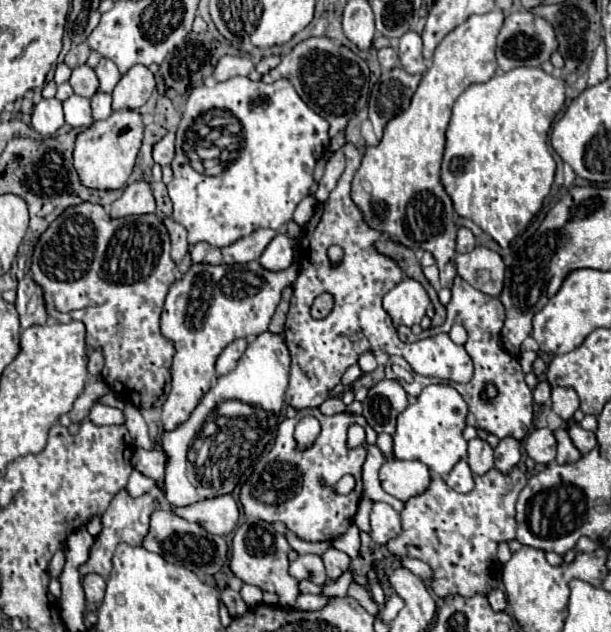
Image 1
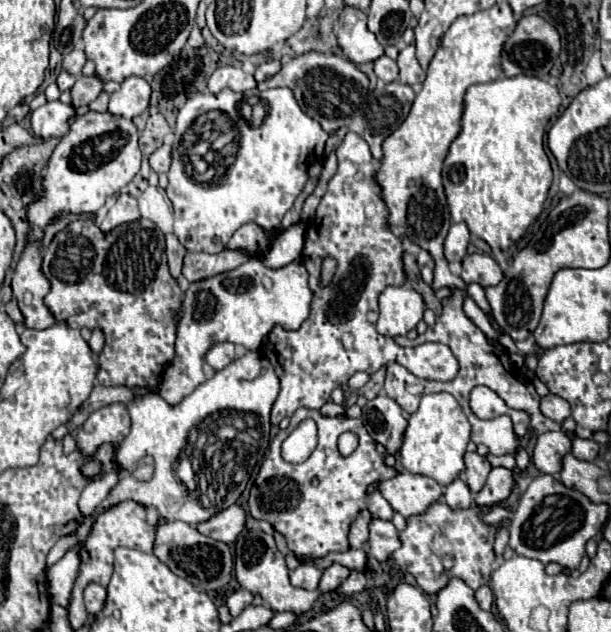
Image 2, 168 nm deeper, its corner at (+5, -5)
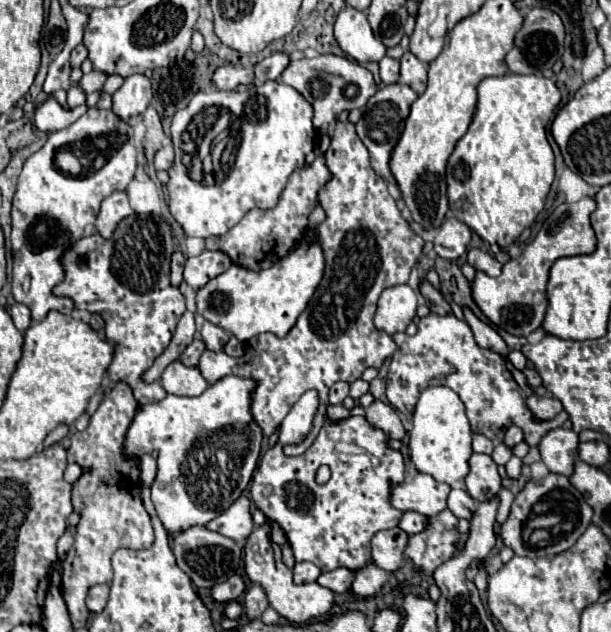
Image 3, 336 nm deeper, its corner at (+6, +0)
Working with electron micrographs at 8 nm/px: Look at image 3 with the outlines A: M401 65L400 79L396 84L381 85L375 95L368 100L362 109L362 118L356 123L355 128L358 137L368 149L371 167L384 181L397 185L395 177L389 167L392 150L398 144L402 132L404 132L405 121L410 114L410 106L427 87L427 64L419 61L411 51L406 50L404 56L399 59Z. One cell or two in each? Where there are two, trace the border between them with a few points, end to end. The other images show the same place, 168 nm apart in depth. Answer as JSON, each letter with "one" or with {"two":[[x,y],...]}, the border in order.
{"A":{"two":[[398,82],[407,84],[419,95]]}}

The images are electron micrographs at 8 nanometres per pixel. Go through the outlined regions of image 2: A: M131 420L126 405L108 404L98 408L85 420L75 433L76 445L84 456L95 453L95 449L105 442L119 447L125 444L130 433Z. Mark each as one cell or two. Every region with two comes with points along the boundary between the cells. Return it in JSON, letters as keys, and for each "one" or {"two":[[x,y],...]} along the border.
{"A":"one"}

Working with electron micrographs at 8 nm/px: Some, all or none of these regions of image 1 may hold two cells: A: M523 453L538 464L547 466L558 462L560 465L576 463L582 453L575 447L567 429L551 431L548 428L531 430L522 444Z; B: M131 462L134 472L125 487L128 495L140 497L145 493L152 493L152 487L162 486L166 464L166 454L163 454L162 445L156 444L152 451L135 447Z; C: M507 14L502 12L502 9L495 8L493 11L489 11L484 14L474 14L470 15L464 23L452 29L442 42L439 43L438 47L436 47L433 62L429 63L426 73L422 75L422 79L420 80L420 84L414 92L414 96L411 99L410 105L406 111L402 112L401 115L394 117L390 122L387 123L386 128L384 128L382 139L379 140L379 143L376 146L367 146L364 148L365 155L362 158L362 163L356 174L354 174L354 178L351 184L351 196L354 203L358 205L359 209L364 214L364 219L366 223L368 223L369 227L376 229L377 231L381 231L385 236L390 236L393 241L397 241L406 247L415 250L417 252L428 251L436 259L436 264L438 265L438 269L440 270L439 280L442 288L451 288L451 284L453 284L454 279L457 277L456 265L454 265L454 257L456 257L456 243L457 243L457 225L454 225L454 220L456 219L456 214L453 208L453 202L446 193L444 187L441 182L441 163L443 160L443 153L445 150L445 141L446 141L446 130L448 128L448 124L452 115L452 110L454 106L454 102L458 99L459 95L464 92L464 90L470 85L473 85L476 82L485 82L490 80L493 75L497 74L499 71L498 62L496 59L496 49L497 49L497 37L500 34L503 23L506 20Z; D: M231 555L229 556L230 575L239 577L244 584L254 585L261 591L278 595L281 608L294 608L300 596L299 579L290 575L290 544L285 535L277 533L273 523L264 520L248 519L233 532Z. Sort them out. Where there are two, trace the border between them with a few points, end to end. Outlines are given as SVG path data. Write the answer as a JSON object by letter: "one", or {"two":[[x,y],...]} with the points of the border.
{"A":{"two":[[554,431],[553,435],[556,441],[555,461]]},"B":{"two":[[134,471],[150,476],[158,486]]},"C":"one","D":"one"}

